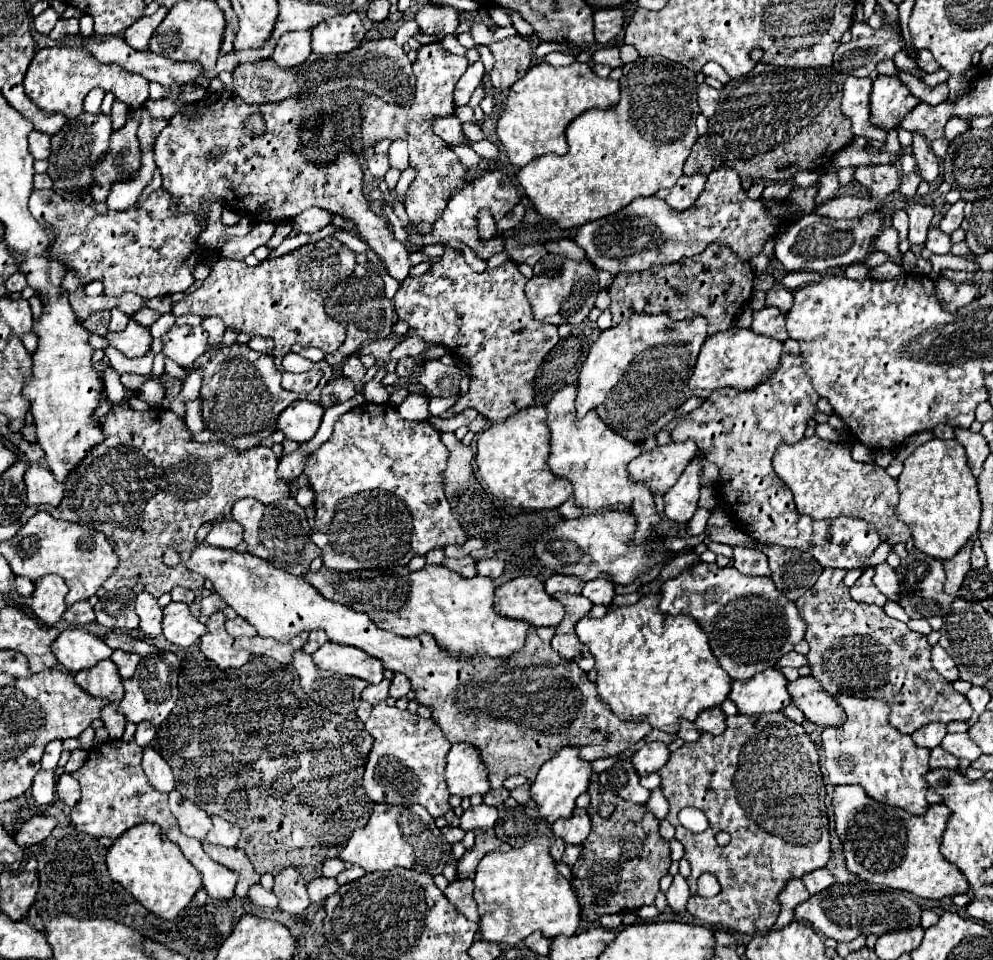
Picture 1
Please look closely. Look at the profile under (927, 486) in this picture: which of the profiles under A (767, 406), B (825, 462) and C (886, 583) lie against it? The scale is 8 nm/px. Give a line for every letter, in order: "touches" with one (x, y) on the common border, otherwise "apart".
A: apart
B: touches (895, 509)
C: apart

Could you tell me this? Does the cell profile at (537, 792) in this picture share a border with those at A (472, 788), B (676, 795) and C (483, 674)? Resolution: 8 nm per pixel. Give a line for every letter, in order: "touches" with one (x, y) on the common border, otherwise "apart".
A: apart
B: apart
C: touches (552, 757)

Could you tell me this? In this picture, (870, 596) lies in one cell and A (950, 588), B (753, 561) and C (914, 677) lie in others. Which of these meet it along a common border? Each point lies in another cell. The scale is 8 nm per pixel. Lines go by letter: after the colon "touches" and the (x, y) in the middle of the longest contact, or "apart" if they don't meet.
A: apart
B: apart
C: touches (860, 601)

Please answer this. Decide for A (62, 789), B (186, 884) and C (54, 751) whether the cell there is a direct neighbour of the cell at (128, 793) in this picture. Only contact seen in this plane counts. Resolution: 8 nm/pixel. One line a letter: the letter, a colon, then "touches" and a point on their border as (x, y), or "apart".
A: touches (80, 790)
B: touches (159, 827)
C: apart

